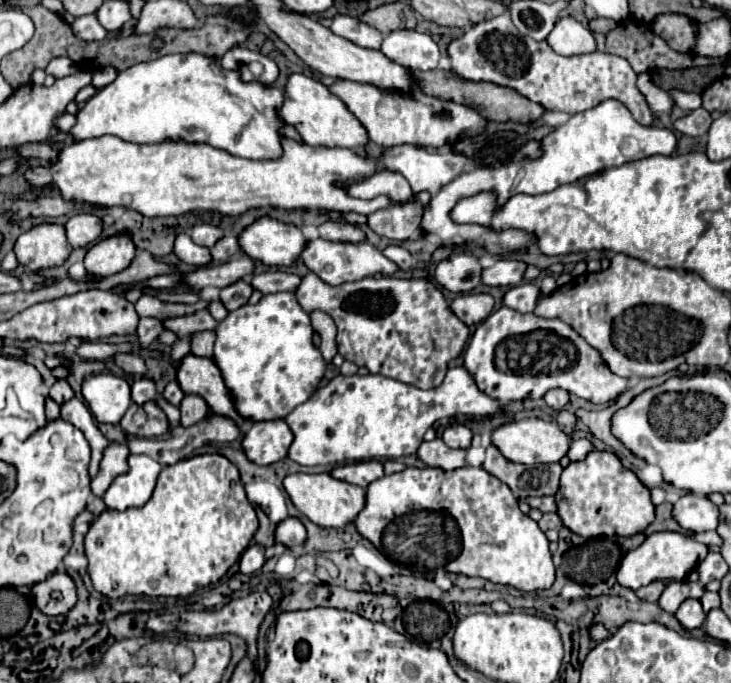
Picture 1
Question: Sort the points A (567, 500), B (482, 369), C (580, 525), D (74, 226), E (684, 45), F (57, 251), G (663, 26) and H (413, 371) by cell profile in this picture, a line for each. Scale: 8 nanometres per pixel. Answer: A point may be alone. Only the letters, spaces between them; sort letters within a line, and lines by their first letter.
A C
B
D
E G
F
H

